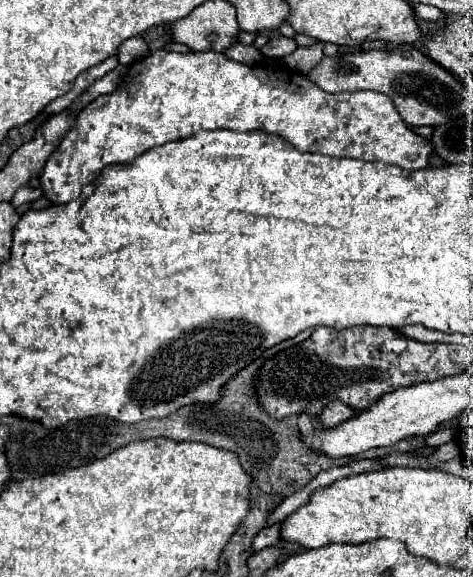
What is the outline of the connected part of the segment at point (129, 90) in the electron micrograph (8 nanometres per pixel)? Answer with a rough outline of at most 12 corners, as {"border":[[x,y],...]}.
{"border":[[156,51],[86,105],[42,175],[68,203],[204,129],[424,169],[390,97]]}

